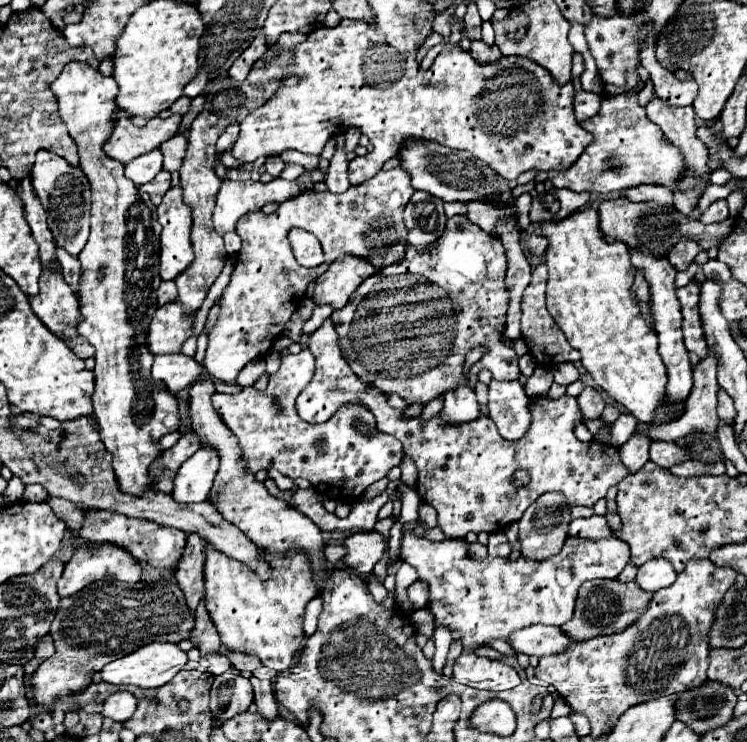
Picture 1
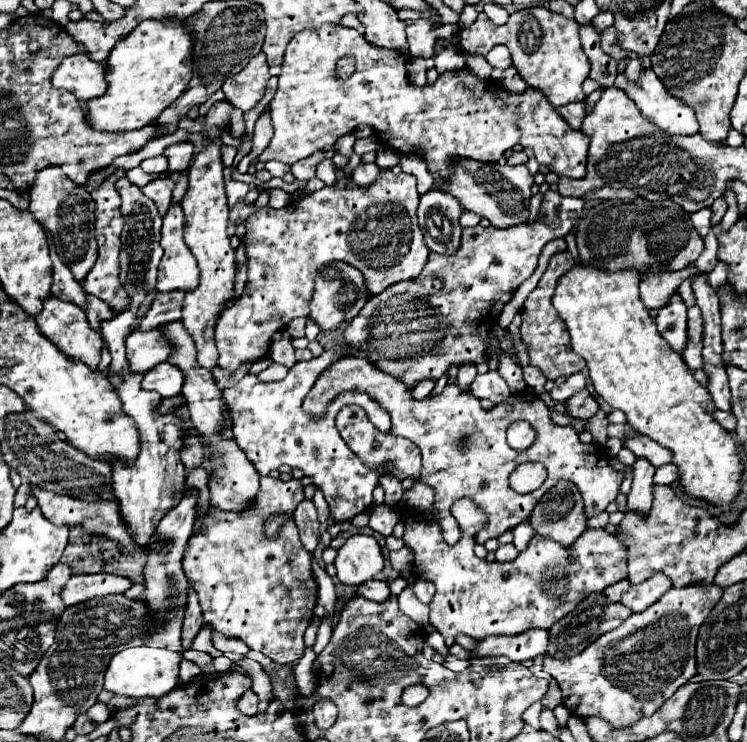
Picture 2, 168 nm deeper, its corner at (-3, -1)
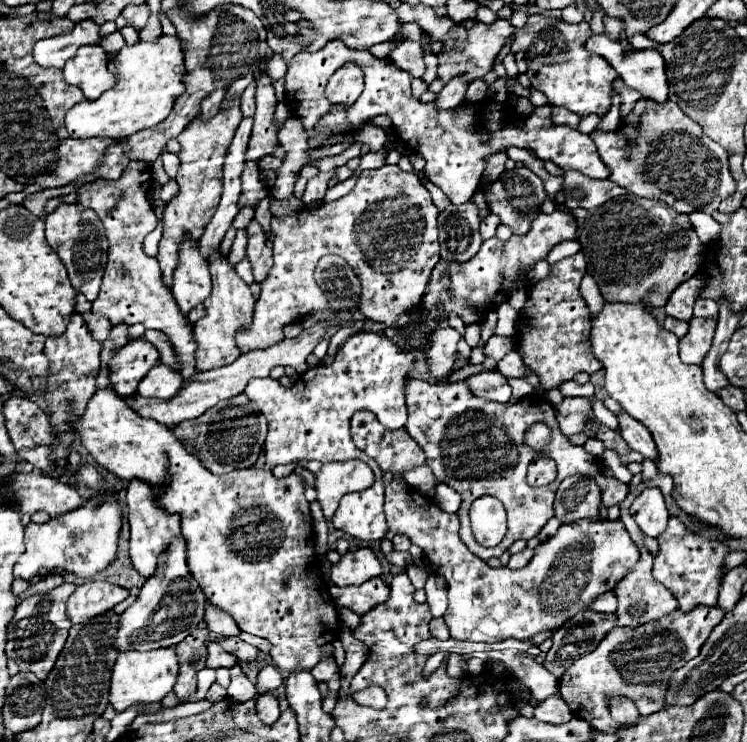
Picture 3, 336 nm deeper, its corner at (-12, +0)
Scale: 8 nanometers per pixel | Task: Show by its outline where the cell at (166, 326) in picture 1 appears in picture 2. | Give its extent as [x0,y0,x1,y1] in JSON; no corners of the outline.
[127,328,173,374]

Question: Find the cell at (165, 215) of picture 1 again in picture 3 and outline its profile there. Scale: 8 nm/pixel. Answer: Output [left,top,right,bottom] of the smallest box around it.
[172,239,210,317]

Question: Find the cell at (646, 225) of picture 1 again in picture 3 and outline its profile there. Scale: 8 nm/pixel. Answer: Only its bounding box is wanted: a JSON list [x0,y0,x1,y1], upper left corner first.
[578,193,706,311]

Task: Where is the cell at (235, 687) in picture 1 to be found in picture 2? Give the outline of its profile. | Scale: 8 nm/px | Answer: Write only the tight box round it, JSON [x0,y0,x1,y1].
[237,690,259,716]

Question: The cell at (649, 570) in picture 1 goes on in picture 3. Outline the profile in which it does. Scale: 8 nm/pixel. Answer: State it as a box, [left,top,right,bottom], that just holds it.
[614,553,678,627]

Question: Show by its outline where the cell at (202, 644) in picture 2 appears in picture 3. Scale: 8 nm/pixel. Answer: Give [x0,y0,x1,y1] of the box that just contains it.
[206,643,238,669]

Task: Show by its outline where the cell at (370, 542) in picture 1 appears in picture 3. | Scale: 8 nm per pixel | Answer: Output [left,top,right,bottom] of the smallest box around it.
[330,549,382,587]

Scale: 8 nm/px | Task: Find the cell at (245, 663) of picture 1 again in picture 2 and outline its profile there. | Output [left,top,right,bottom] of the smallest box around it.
[213,634,249,656]

